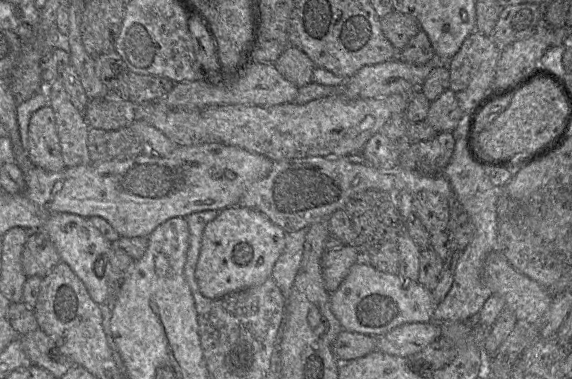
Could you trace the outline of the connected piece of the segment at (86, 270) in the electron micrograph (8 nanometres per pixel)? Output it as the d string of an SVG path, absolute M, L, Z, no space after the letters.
M51 213L41 227L54 243L61 261L68 264L72 271L85 285L90 297L97 304L109 302L111 299L110 286L101 272L95 272L95 263L104 255L107 255L112 243L96 229L88 218L71 213Z

